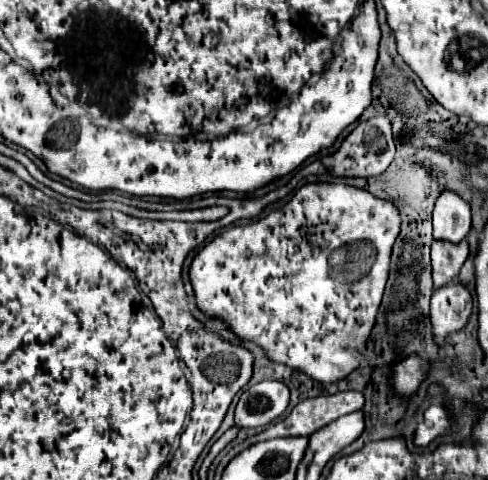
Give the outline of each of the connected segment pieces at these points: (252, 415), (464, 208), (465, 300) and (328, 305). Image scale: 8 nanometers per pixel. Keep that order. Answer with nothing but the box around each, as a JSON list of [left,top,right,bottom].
[[212,381,288,449],[434,191,470,243],[430,279,472,345],[190,183,400,383]]

